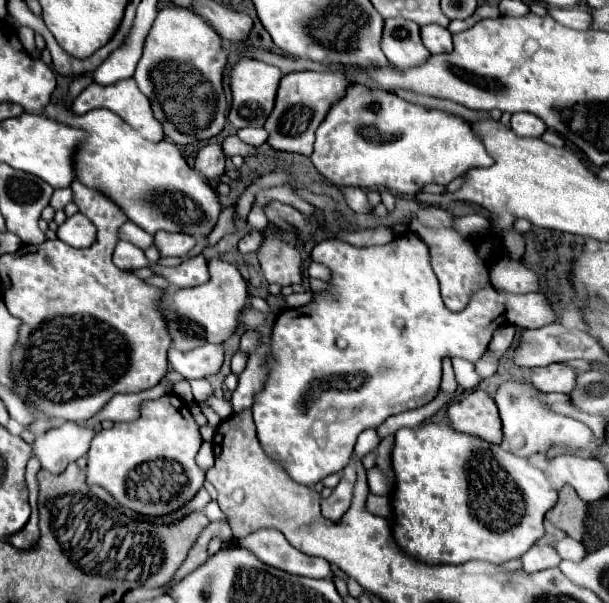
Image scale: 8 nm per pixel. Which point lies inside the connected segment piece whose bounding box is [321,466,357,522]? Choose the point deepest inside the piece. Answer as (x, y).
(334, 507)

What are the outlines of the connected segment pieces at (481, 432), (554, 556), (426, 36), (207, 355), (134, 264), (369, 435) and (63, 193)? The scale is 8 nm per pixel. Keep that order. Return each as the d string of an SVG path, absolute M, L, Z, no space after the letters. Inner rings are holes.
M475 390L469 396L449 404L447 418L451 428L469 436L479 436L491 444L501 442L501 420L493 398L483 392Z
M545 546L545 548L531 548L529 552L525 552L521 556L521 566L525 572L539 572L545 568L553 568L561 562L559 554L555 552L553 546Z
M427 24L421 28L421 40L425 44L425 48L431 54L443 54L443 52L451 52L453 50L453 42L451 42L451 34L447 28L437 26L437 24Z
M205 344L189 352L175 352L171 348L169 364L185 380L207 378L211 374L217 374L223 364L223 344Z
M119 242L113 252L113 264L121 270L135 270L135 268L147 266L149 262L147 262L143 250L139 250L137 246L133 246L129 242Z
M365 430L359 438L357 438L357 444L355 444L355 450L353 450L353 460L361 460L365 454L369 454L371 450L377 448L379 444L379 434L375 430Z
M63 188L63 190L55 190L51 196L51 206L55 210L63 210L65 204L71 202L71 188Z

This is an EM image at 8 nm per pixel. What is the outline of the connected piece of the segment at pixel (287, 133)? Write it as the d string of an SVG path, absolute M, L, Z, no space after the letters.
M301 70L301 72L291 72L283 76L279 90L277 90L277 100L275 108L265 122L265 130L269 132L267 142L275 150L283 152L299 152L309 156L313 152L313 140L315 140L315 128L323 122L327 116L329 108L339 102L347 88L353 86L355 80L349 78L347 72L341 70L327 70L327 72L313 72L313 70Z

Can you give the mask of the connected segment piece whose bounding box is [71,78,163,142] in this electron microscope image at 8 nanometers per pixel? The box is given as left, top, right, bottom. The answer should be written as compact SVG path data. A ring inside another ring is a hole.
M121 80L121 84L113 84L113 86L101 86L101 84L95 84L91 82L77 98L75 102L71 104L71 112L73 114L85 114L89 110L95 110L95 108L107 108L111 112L115 112L117 116L121 116L133 130L137 130L141 136L153 140L153 142L159 142L163 138L163 128L161 124L153 118L151 114L151 104L149 100L139 92L135 80Z

